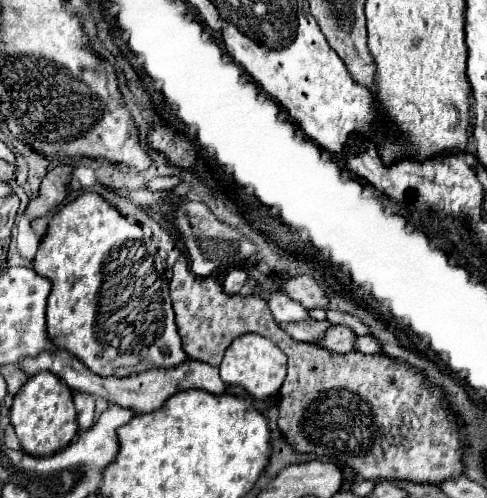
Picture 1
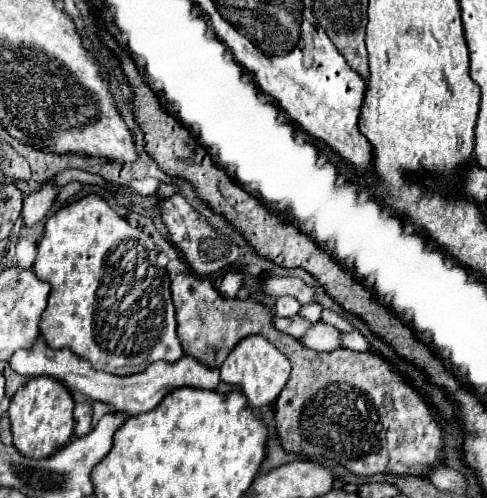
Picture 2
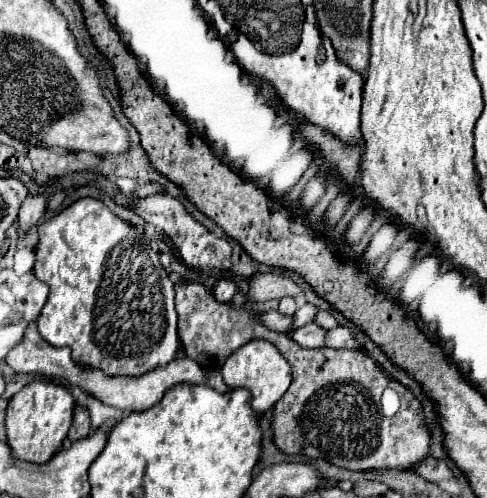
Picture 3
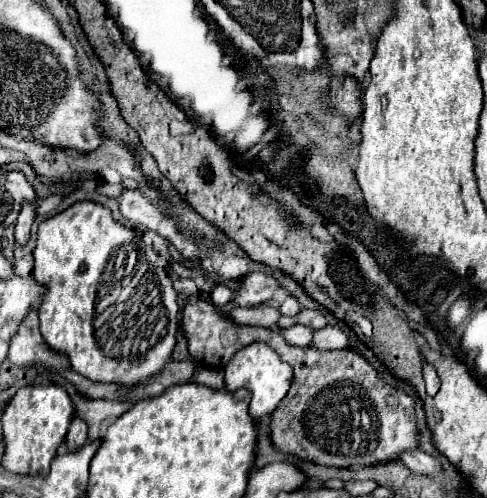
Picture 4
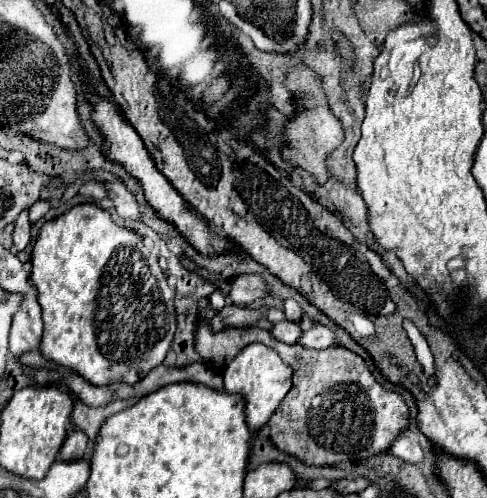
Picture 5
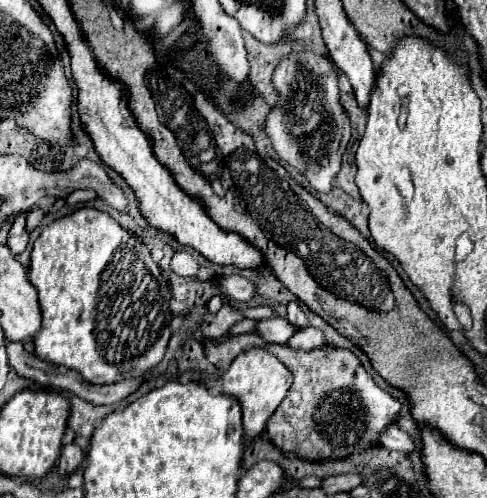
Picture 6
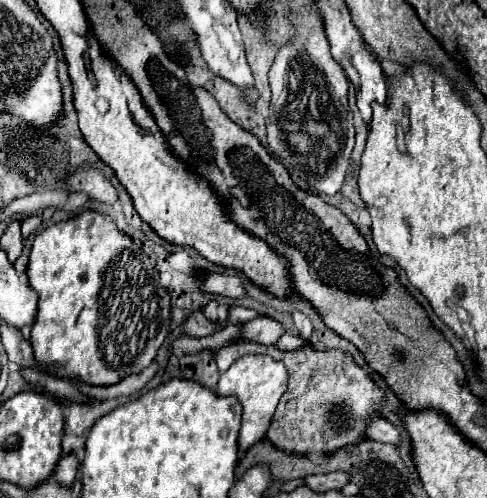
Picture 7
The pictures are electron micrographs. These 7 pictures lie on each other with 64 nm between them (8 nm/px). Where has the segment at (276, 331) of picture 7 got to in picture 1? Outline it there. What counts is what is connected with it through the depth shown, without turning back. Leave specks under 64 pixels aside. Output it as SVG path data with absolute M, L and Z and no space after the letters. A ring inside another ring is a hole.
M332 326L326 332L320 346L328 348L330 352L342 352L342 354L354 352L356 350L356 334L346 326Z

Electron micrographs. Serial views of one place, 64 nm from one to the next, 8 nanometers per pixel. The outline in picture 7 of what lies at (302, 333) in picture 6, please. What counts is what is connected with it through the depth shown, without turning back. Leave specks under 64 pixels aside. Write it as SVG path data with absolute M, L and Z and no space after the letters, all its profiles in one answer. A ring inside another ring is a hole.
M286 332L276 344L276 348L284 348L284 350L296 350L296 348L304 348L304 346L310 346L310 342L302 336L294 336L290 332Z

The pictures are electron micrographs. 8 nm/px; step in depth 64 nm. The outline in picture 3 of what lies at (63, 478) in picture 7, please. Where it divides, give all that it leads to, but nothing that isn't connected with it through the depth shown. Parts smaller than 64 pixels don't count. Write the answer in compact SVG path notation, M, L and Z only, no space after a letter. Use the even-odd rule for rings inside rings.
M76 406L74 410L74 424L70 428L70 434L68 434L68 440L82 440L86 438L88 434L92 432L92 426L90 426L90 412L84 408L84 406Z

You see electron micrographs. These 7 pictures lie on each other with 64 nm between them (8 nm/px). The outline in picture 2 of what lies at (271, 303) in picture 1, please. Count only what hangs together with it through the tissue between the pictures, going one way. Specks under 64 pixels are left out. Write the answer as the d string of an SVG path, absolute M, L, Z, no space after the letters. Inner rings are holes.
M280 296L274 302L276 316L280 316L280 318L292 318L300 312L300 308L302 308L302 304L298 300L292 300L292 296Z

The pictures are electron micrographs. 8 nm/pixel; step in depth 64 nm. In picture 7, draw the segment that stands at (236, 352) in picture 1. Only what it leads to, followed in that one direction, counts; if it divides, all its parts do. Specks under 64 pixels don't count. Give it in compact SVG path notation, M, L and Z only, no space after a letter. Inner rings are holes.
M264 354L242 356L220 376L216 392L220 396L236 396L238 402L242 404L242 410L244 410L242 412L242 430L238 436L238 444L242 450L250 448L252 444L256 444L258 440L262 440L266 436L272 414L274 414L282 394L286 392L288 378L290 378L290 374L288 374L286 366L276 362L270 356L264 356Z

